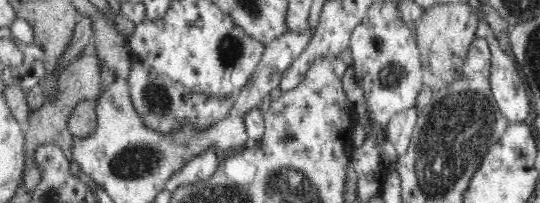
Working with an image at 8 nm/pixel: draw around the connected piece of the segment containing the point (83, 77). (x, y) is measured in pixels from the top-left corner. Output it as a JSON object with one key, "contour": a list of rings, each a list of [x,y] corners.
{"contour":[[[91,45],[86,48],[82,53],[77,55],[77,59],[70,61],[64,68],[64,71],[59,74],[57,79],[56,94],[54,100],[47,105],[43,105],[38,110],[34,110],[29,117],[29,129],[24,136],[24,152],[26,153],[26,161],[33,162],[33,153],[39,145],[45,143],[52,143],[56,145],[63,153],[64,156],[70,161],[73,160],[71,156],[71,143],[73,142],[73,135],[69,131],[68,120],[71,109],[81,101],[91,100],[94,101],[99,95],[101,89],[101,76],[103,74],[103,64],[99,56],[94,51],[94,46]]]}

